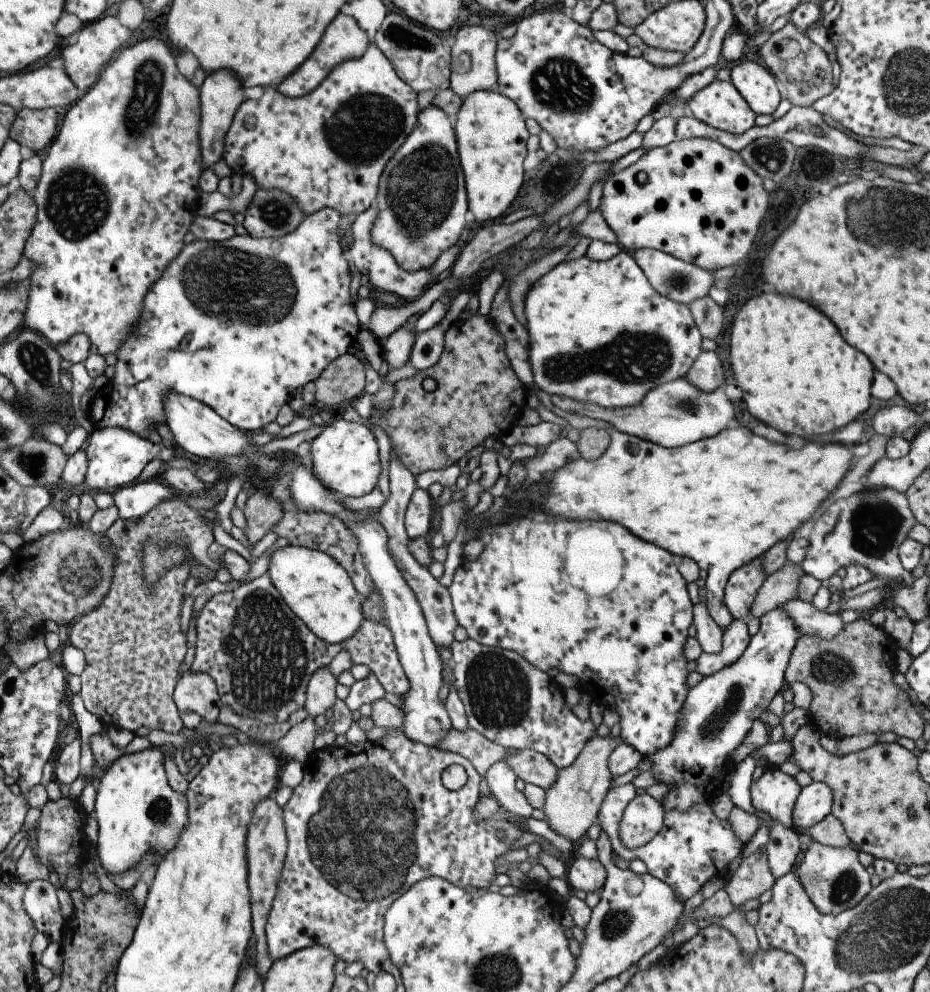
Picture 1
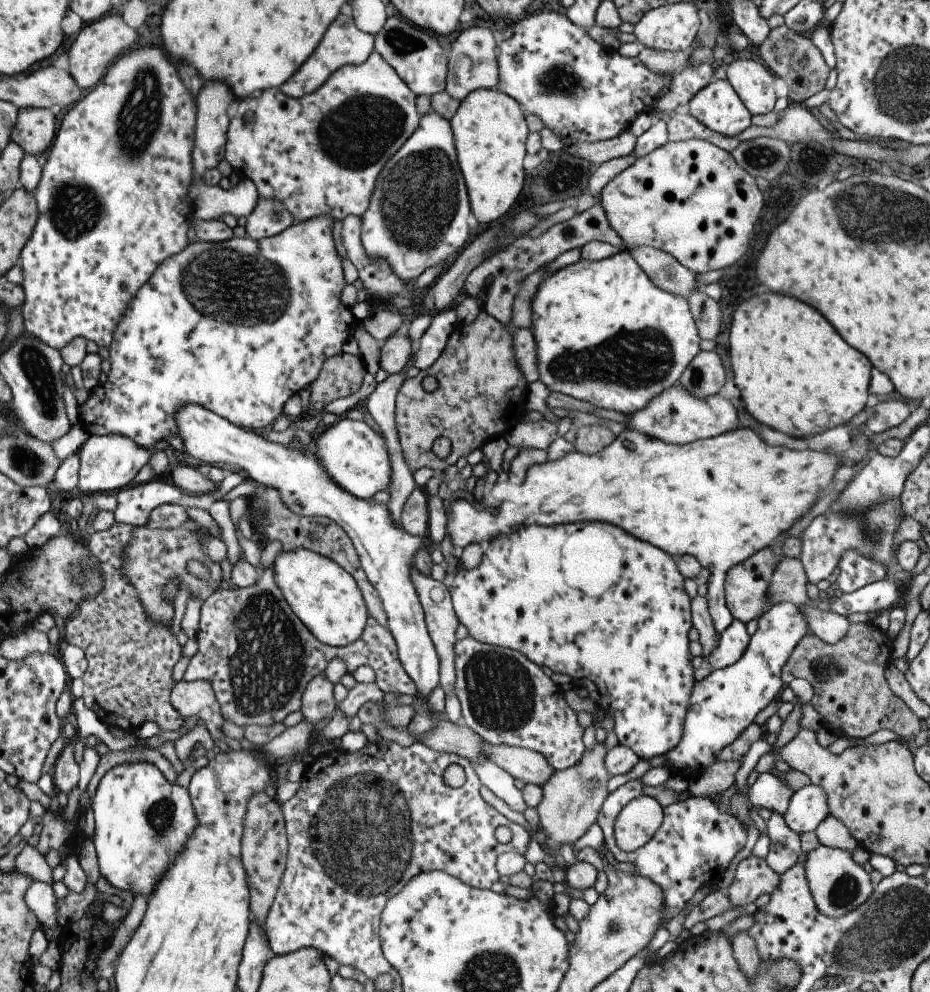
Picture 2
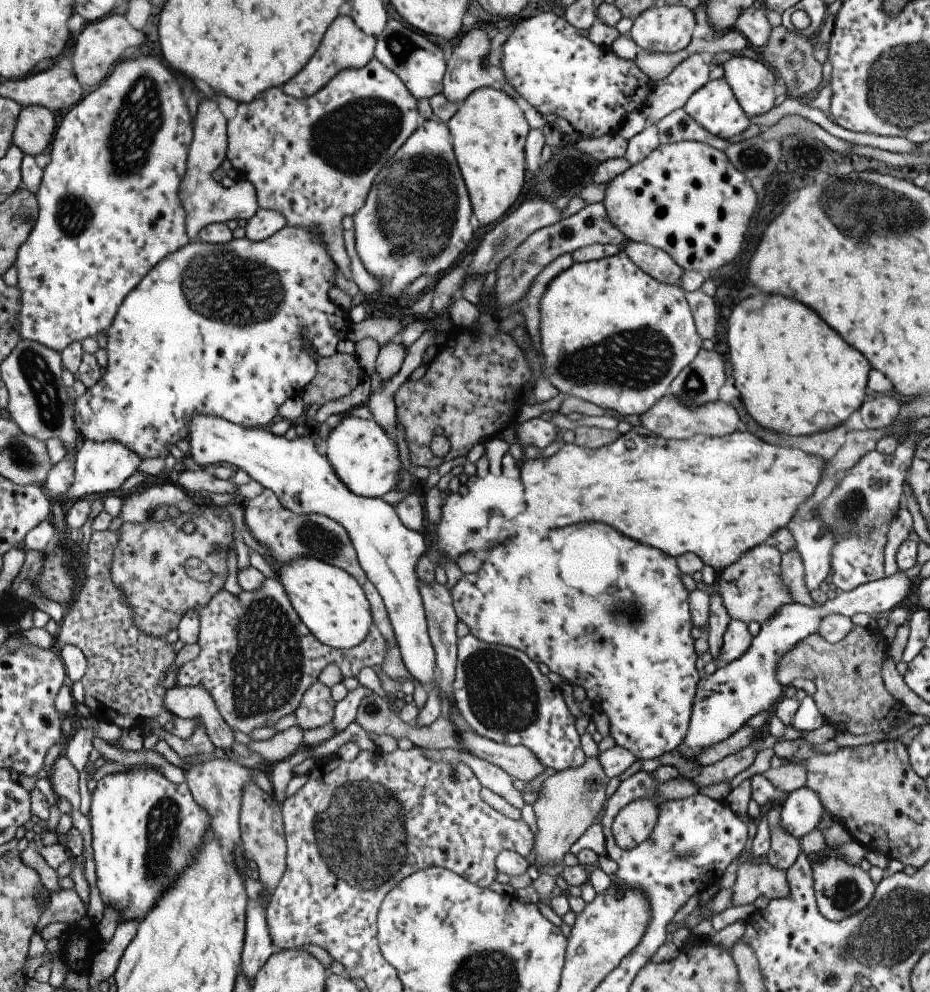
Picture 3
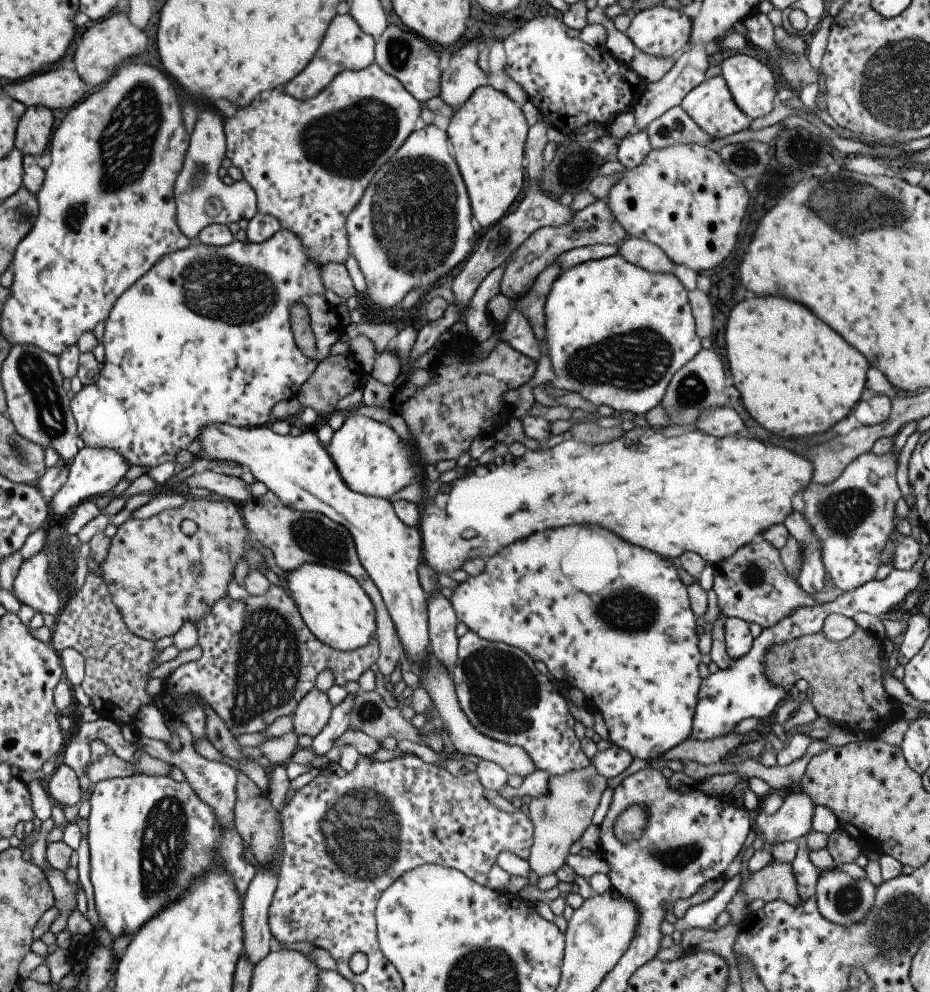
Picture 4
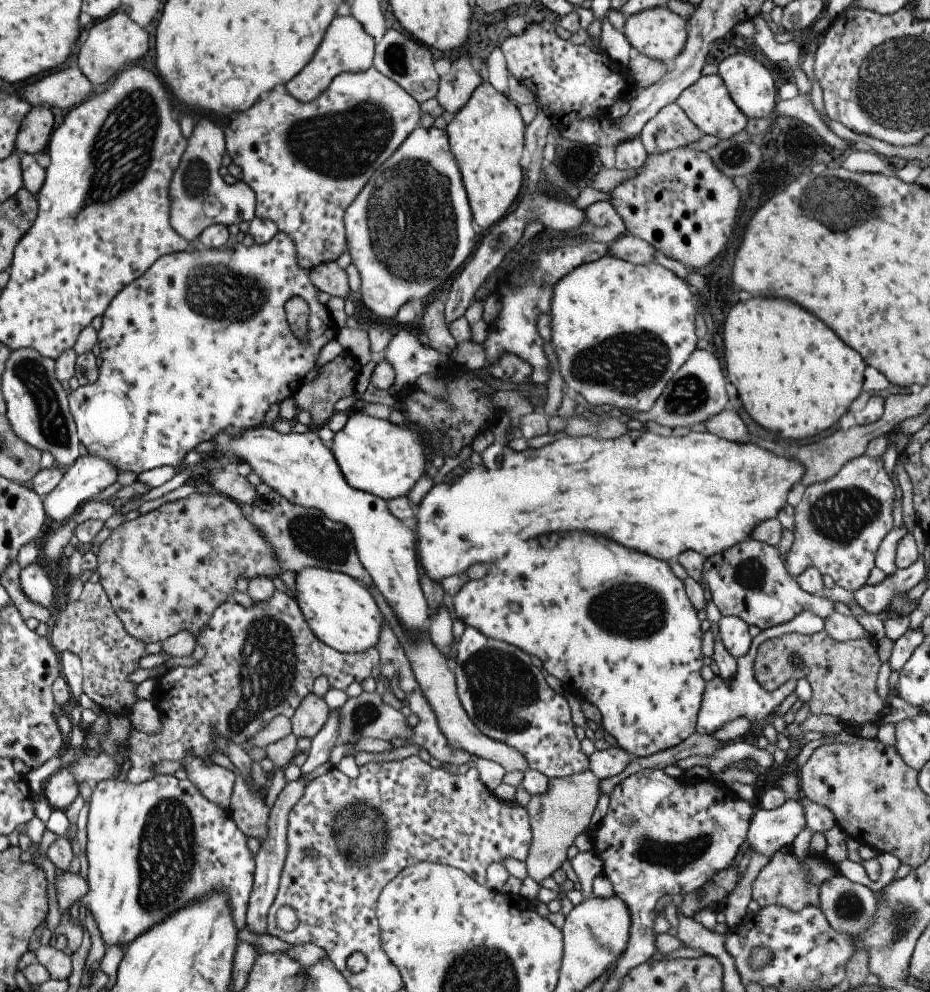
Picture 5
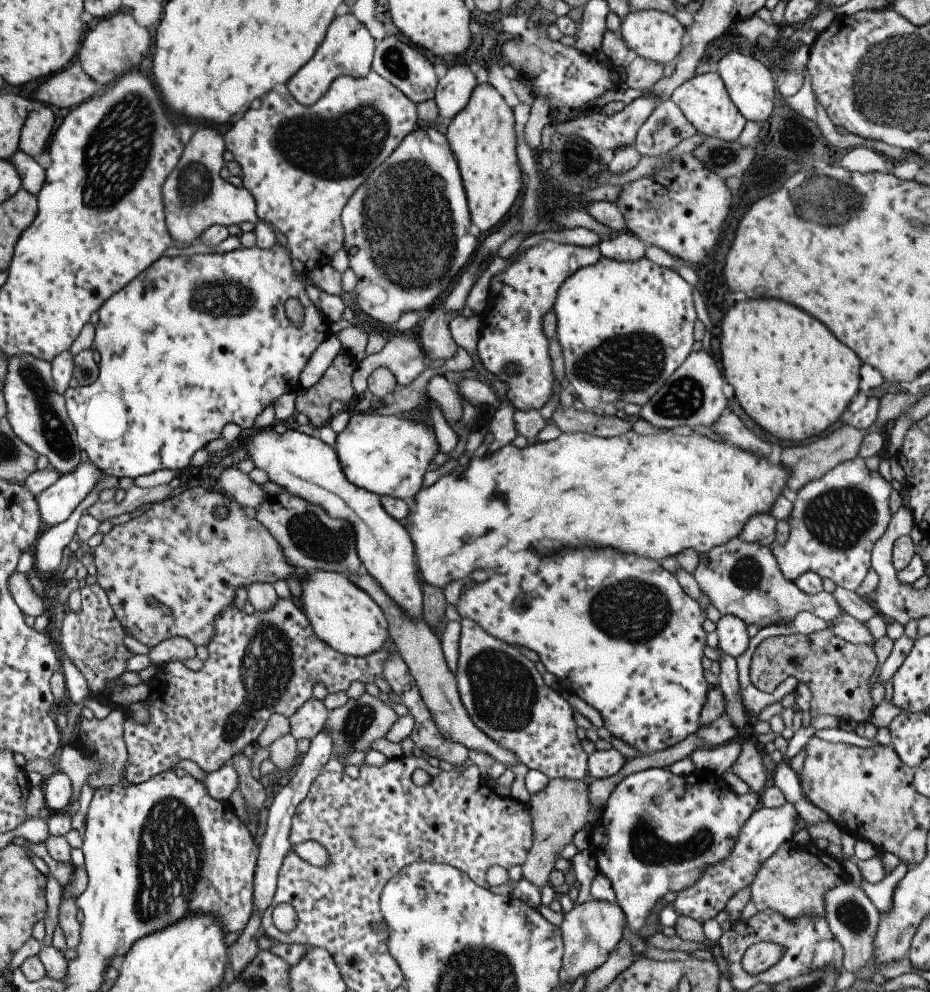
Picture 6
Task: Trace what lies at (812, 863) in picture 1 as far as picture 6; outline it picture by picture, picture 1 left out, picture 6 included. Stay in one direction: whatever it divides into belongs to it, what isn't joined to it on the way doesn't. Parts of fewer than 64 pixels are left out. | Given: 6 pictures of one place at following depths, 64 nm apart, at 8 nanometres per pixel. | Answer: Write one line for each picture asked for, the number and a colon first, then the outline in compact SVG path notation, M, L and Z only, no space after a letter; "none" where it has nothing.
2: M817 846L815 850L803 856L803 870L817 910L829 918L841 918L843 914L855 910L875 890L871 882L871 874L853 860L849 850Z
3: M829 848L829 852L821 858L811 862L811 876L813 876L813 890L815 890L815 902L821 916L827 920L845 920L859 910L863 910L869 900L873 900L875 884L867 872L863 872L859 866L853 866L845 862L835 850Z
4: M837 868L823 870L815 884L817 910L833 924L857 924L865 918L865 912L871 910L875 890L875 884L867 878L853 880Z
5: M839 872L819 886L819 906L833 930L857 938L873 920L877 910L875 892L849 882Z
6: M845 880L845 882L837 884L835 888L827 890L823 896L823 906L825 906L827 926L845 952L843 972L853 972L853 974L861 976L865 972L867 962L873 956L873 936L879 926L879 910L873 906L873 902L865 894L865 890L851 880Z

